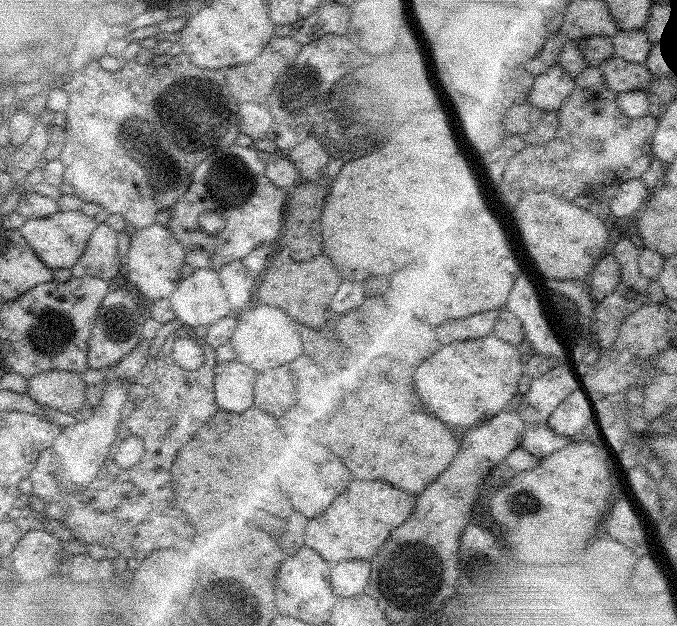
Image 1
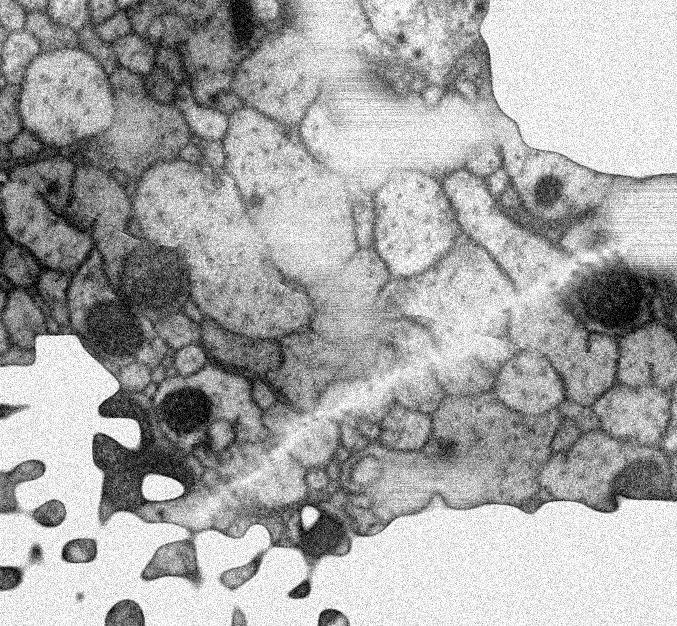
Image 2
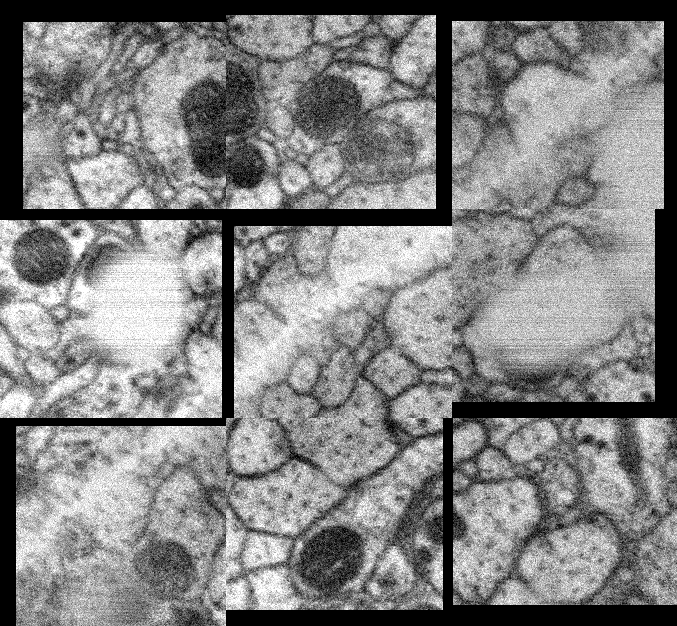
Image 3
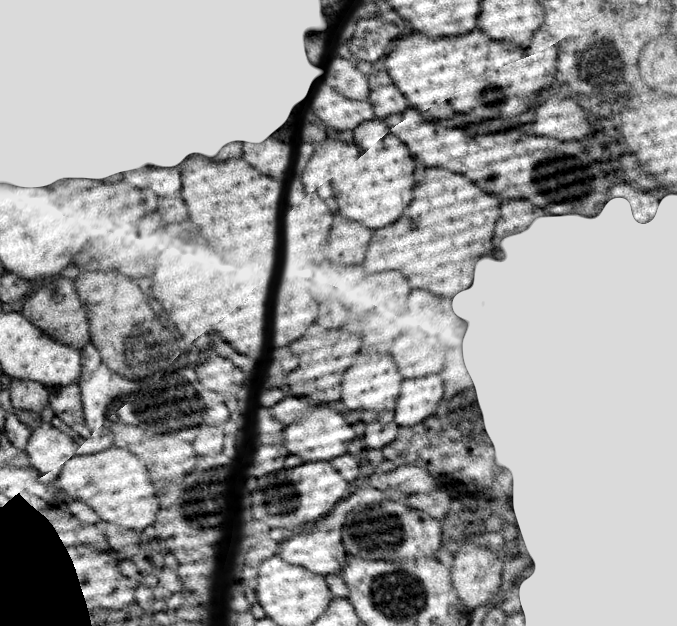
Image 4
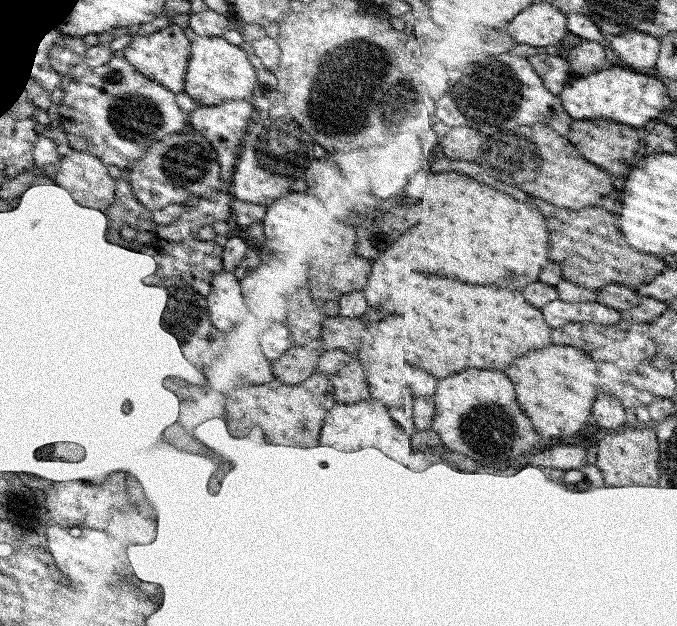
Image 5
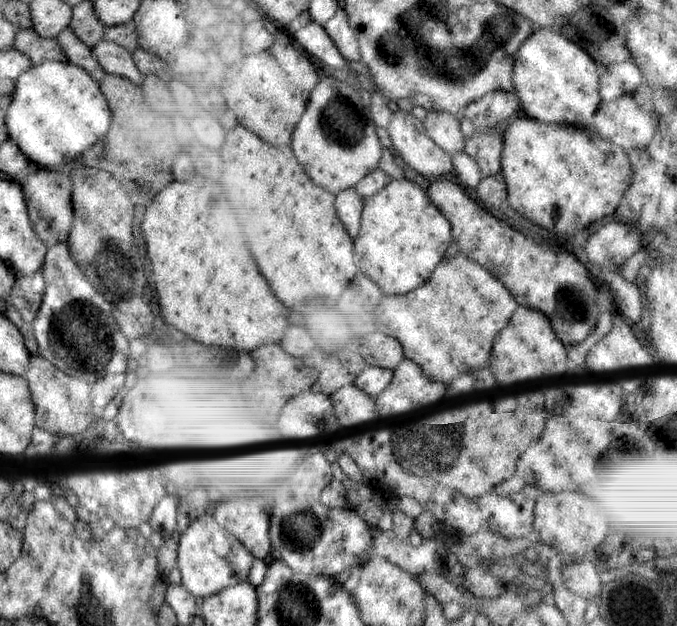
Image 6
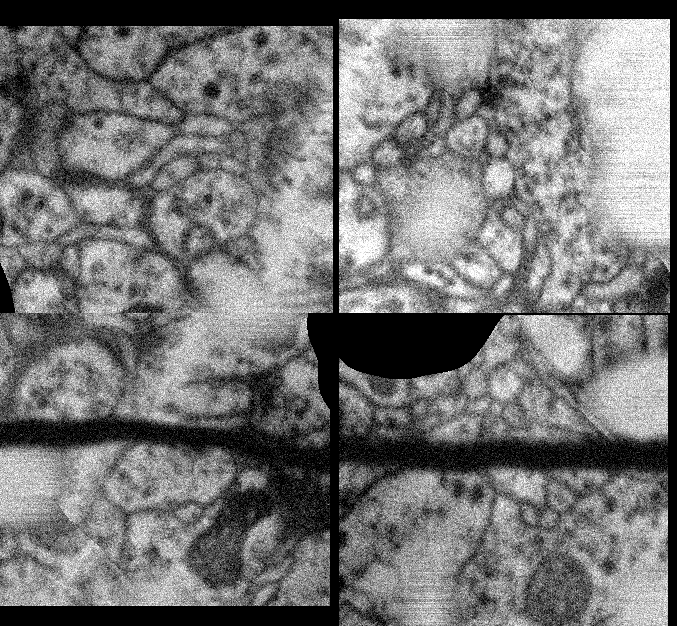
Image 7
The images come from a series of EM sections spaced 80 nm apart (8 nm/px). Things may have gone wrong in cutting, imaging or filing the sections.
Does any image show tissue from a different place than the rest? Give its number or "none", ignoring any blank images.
7

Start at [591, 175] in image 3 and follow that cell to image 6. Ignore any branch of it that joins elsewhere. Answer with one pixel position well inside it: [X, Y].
[115, 59]

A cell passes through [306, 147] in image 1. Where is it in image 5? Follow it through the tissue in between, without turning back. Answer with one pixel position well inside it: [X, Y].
[466, 143]

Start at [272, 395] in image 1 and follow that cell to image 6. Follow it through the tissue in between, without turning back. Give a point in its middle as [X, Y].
[356, 409]

